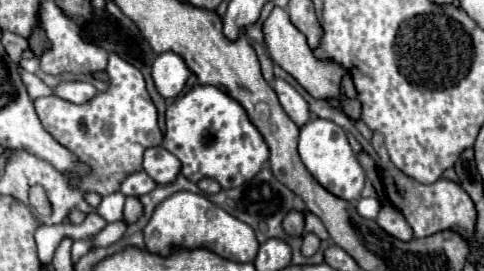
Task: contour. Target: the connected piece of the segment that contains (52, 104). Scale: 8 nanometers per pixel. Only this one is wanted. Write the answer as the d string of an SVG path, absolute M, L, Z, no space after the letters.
M111 54L107 72L111 82L109 90L81 106L57 96L43 96L35 100L35 112L43 128L61 146L69 148L79 162L89 166L89 174L83 174L79 180L69 178L69 186L85 192L97 192L101 196L117 192L129 174L143 170L143 152L151 146L159 146L163 140L157 126L157 108L145 88L143 74L129 62L115 58L115 54Z

